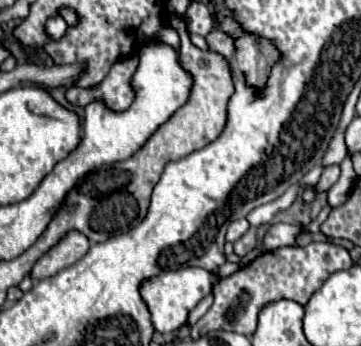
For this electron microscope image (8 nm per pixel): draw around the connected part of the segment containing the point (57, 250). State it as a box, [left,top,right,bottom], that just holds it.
[31,232,89,282]

